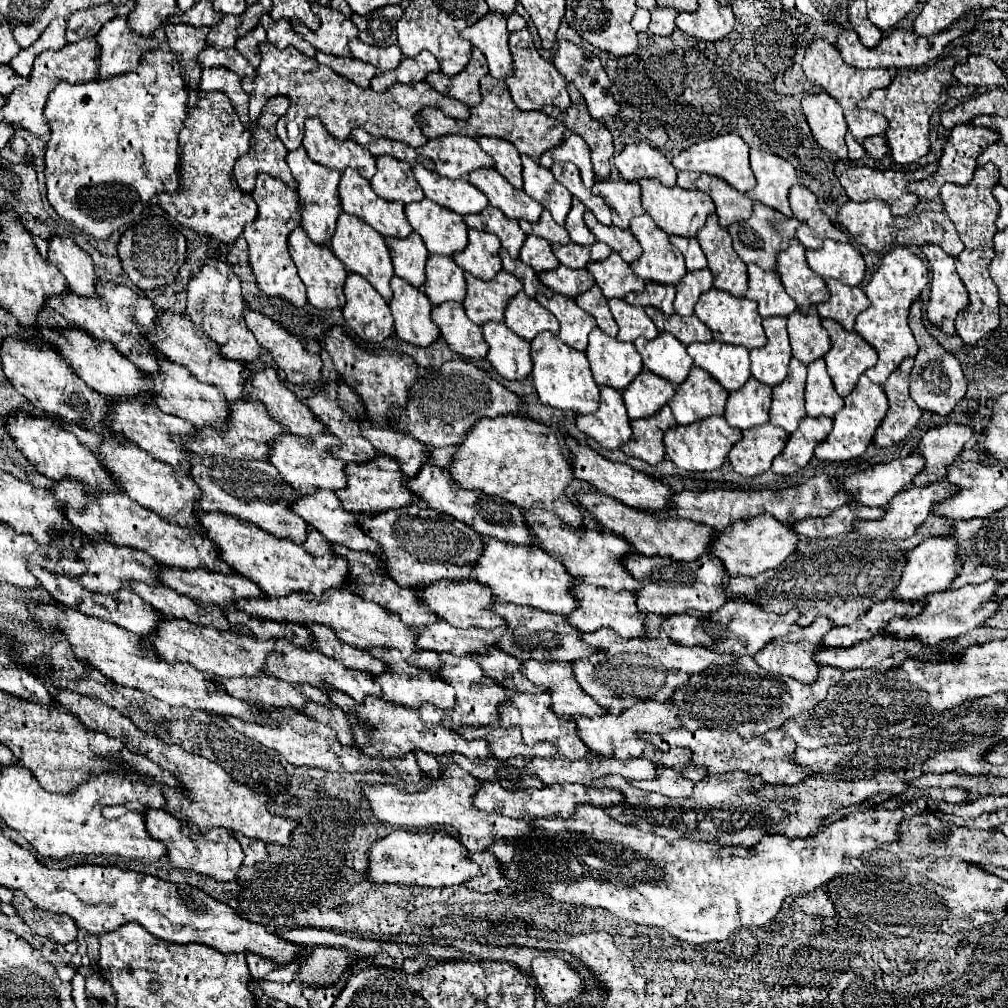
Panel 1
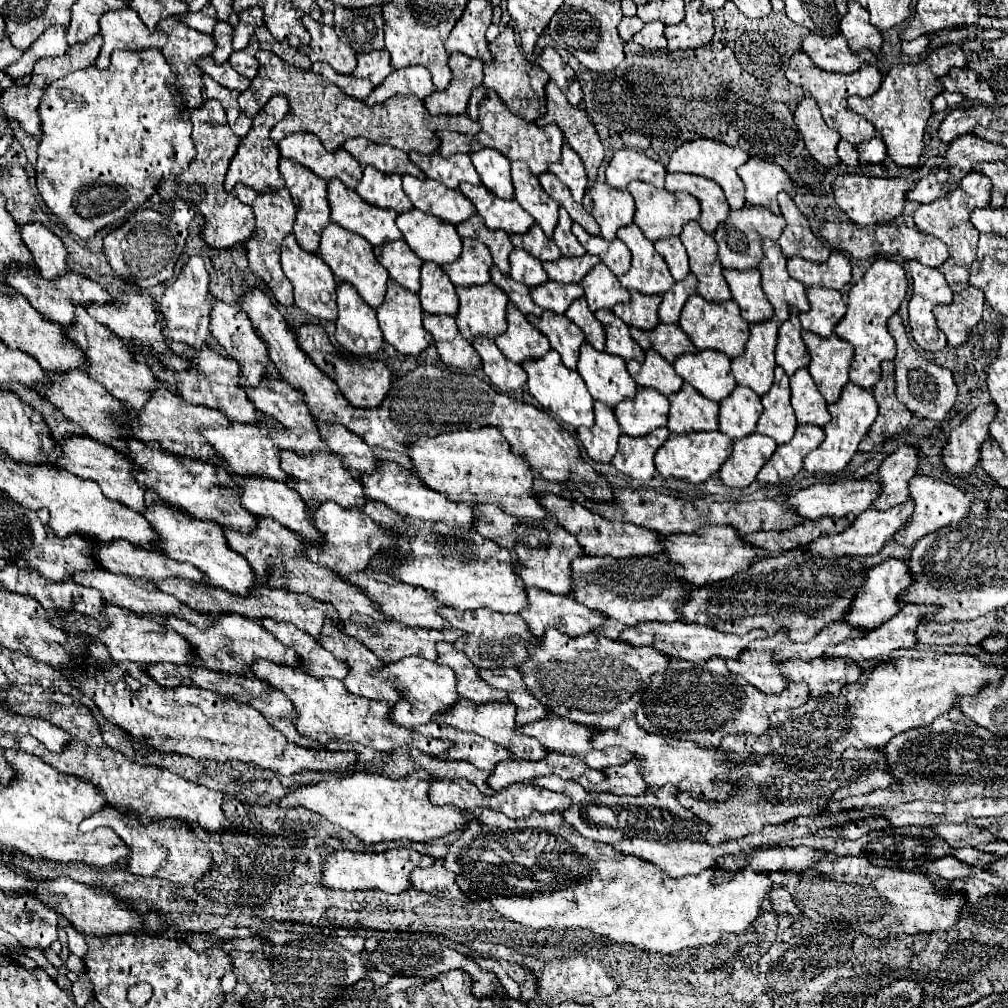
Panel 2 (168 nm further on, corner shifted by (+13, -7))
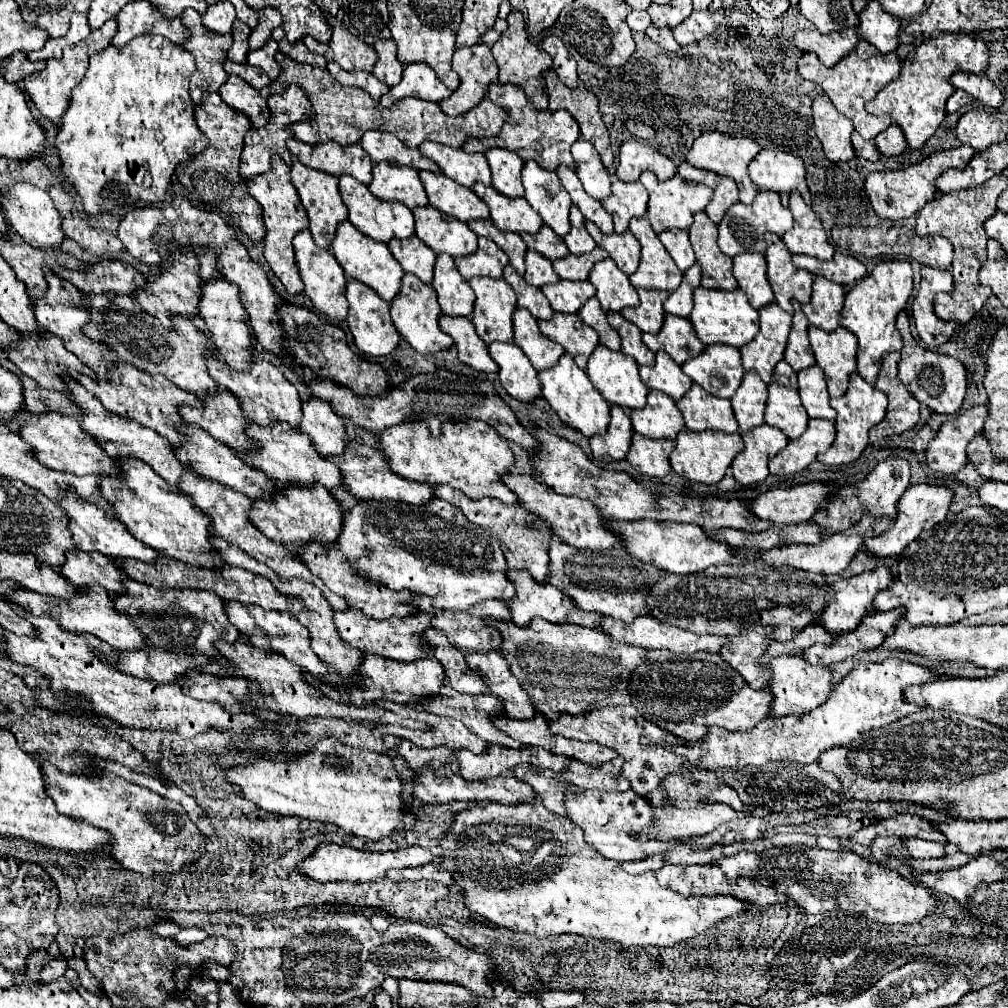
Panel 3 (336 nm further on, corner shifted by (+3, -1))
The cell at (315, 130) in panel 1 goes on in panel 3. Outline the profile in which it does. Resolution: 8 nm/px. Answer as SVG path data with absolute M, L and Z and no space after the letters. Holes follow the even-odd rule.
M297 139L287 141L287 149L293 157L297 157L301 163L309 165L311 169L341 177L351 175L359 179L361 183L371 183L371 167L373 161L369 155L361 149L359 143L341 147L337 143L319 143L319 145L307 145Z

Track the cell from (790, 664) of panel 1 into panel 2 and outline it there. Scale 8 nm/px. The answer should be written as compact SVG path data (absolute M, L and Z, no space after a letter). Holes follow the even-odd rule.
M787 629L780 630L774 636L751 642L749 649L743 651L737 659L727 661L727 667L731 673L741 675L763 693L781 693L789 683L781 675L779 663L773 661L775 649L781 643L789 643Z

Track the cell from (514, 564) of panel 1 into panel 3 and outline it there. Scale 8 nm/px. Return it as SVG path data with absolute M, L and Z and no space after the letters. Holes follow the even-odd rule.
M431 499L427 505L407 505L403 501L359 501L353 509L345 511L343 531L339 531L337 545L349 561L353 573L359 577L385 585L393 591L413 591L429 595L431 605L437 609L463 611L483 599L511 599L515 593L513 583L507 579L507 563L499 549L499 541L477 525L469 523L461 509L441 499Z

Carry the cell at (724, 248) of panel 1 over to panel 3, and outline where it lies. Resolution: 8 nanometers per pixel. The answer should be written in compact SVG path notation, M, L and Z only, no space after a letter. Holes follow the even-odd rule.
M703 211L695 213L689 237L701 265L701 285L725 291L737 289L737 281L731 273L731 259L721 253L717 245L717 225L711 223Z

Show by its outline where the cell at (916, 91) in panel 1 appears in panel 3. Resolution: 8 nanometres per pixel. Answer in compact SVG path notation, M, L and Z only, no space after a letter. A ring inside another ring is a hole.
M939 35L925 39L907 59L905 65L901 67L901 73L895 81L885 85L879 95L869 101L865 107L871 115L881 115L887 113L895 119L895 123L903 129L905 139L909 147L919 149L941 125L945 117L945 101L951 97L953 87L949 83L949 77L957 71L964 71L974 74L984 73L989 60L989 49L983 39L979 37L969 37L969 35ZM949 39L955 39L957 45L949 45ZM970 56L970 58L969 58ZM967 65L967 67L965 67Z

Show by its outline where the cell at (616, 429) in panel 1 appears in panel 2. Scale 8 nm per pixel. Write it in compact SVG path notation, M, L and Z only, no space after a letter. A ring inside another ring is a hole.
M595 403L595 425L591 429L577 429L577 435L593 461L609 463L617 453L621 429L617 427L613 409L605 407L605 403Z

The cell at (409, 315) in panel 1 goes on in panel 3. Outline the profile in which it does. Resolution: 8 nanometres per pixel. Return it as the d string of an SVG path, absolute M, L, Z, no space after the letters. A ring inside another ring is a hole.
M407 273L403 277L401 291L391 301L391 319L393 319L395 329L401 333L401 337L405 337L405 341L415 351L419 351L419 353L437 353L437 351L449 349L453 345L451 337L439 329L439 317L441 317L441 309L439 309L439 303L437 303L435 289L431 285L419 281L417 277L413 277L411 273Z

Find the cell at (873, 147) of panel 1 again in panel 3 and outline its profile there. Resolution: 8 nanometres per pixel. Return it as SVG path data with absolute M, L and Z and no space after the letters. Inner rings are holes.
M891 123L883 133L879 133L879 137L875 137L875 145L881 151L881 155L891 157L891 155L901 155L907 147L907 141L905 141L899 125Z

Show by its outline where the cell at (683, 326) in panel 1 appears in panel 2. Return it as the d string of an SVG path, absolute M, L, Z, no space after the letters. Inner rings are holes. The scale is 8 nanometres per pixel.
M659 323L655 329L649 329L649 331L631 327L631 335L645 351L655 349L669 363L673 363L677 355L697 351L697 347L691 345L691 339L685 335L685 331L677 323L673 325Z

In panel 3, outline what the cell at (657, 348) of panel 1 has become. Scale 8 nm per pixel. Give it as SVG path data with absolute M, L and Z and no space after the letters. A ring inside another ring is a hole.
M661 351L657 353L653 367L639 367L639 377L649 389L659 389L673 401L679 401L693 385L693 381L683 373L681 365L671 361L671 357Z

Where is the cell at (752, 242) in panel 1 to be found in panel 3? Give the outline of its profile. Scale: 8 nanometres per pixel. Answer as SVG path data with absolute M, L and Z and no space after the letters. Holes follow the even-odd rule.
M759 191L751 205L743 205L739 201L739 203L733 203L729 207L729 211L725 213L723 221L719 223L719 247L729 257L735 257L739 253L765 253L767 245L765 245L763 235L767 231L773 231L773 233L777 233L781 237L791 227L793 227L791 211L781 205L779 193Z

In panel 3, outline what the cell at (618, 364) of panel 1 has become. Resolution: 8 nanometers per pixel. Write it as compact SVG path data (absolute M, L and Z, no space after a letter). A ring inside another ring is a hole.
M599 345L589 357L587 377L609 405L619 405L619 407L625 407L625 409L633 411L633 409L643 409L643 405L647 403L649 389L639 379L637 363L635 363L635 359L627 357L621 351L611 351L605 345Z

